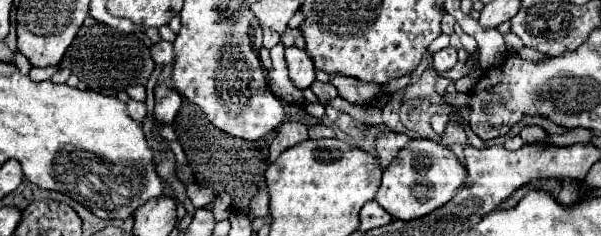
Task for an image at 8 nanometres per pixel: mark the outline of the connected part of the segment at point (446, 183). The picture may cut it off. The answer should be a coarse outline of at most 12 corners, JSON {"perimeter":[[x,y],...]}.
{"perimeter":[[413,139],[383,171],[375,201],[393,219],[449,203],[467,169]]}

